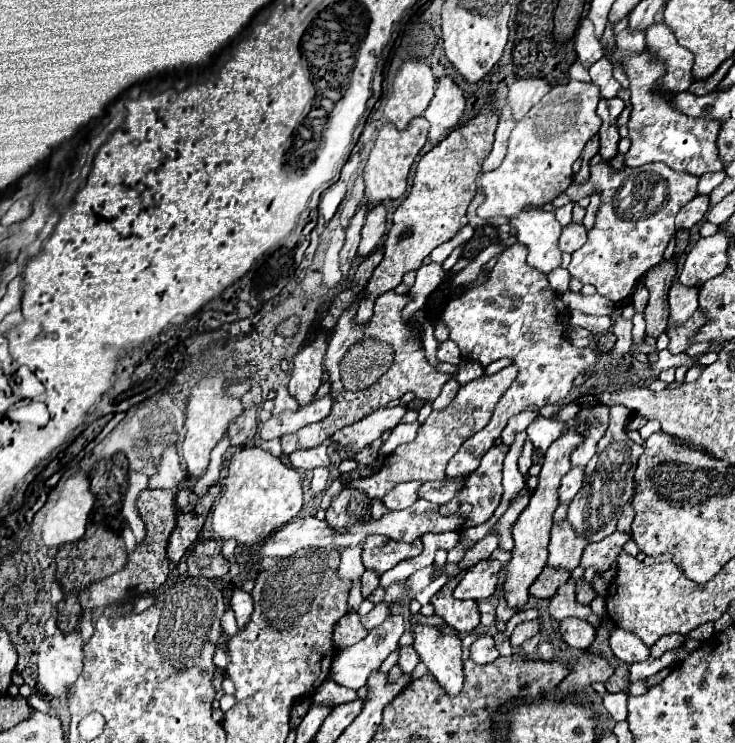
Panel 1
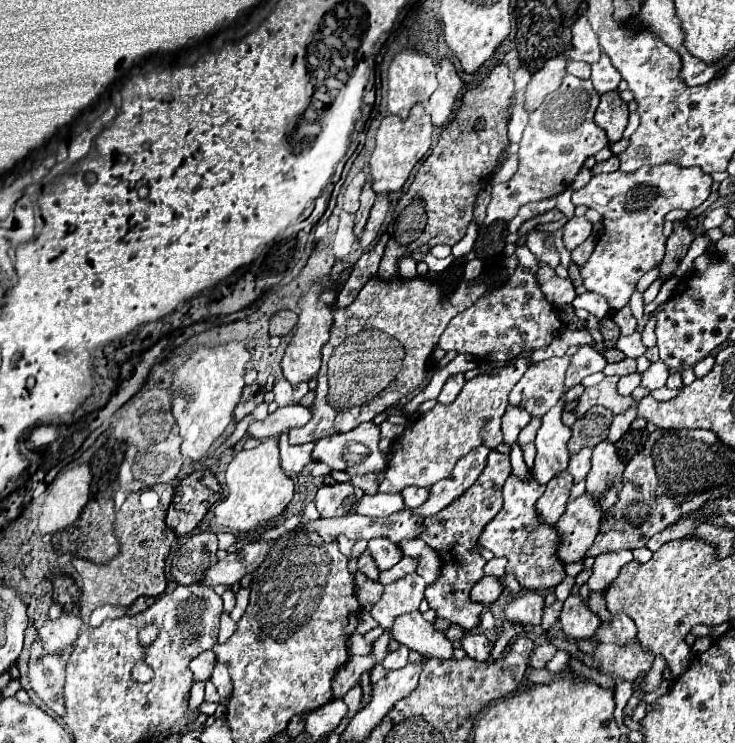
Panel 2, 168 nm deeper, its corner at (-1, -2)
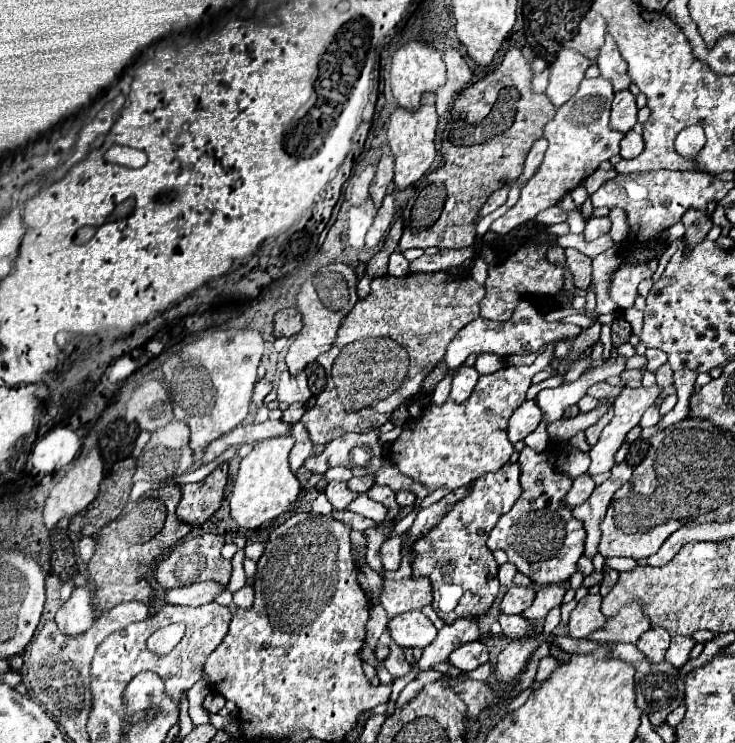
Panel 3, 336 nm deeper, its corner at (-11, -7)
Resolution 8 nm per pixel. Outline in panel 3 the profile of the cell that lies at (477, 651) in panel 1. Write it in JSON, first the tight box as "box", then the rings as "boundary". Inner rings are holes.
{"box":[449,641,489,673],"boundary":[[[471,641],[471,643],[461,645],[457,651],[453,651],[449,659],[455,667],[467,673],[489,661],[489,647],[483,641]]]}

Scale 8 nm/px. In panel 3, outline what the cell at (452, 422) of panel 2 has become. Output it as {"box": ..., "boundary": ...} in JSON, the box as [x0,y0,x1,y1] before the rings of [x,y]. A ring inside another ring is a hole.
{"box":[391,347,553,491],"boundary":[[[547,347],[531,365],[509,365],[491,375],[481,375],[473,395],[465,403],[447,399],[443,405],[431,405],[419,419],[405,425],[403,433],[391,445],[391,461],[399,471],[415,483],[425,485],[429,491],[439,487],[457,489],[483,473],[501,469],[511,453],[513,443],[507,439],[507,421],[513,411],[525,401],[525,393],[535,373],[545,369],[553,357]]]}

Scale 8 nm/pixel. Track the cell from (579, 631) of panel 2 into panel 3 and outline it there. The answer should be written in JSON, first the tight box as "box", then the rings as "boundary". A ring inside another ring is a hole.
{"box":[569,595,607,637],"boundary":[[[587,595],[577,603],[571,611],[569,619],[569,635],[575,637],[589,637],[593,631],[605,625],[607,617],[601,613],[601,595]]]}

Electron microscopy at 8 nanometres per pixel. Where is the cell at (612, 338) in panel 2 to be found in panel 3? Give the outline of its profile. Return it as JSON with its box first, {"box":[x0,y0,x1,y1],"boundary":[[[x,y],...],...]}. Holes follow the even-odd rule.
{"box":[611,317,631,347],"boundary":[[[617,317],[611,325],[611,339],[613,339],[613,347],[619,347],[623,343],[627,343],[631,337],[631,325],[623,319],[623,317]]]}

